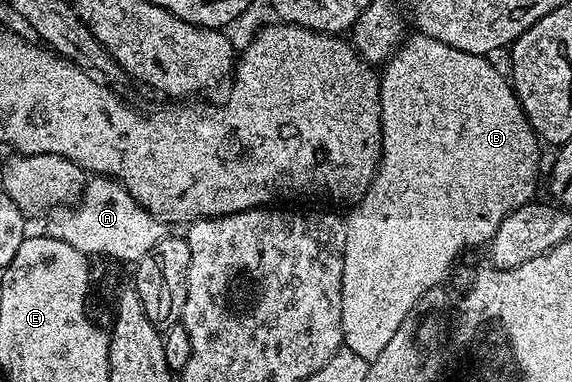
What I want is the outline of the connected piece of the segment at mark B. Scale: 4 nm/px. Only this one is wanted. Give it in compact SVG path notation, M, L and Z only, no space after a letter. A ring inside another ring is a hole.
M416 33L415 38L408 37L399 49L387 59L381 70L379 80L379 99L381 100L381 136L383 152L379 155L379 170L375 174L371 187L365 192L360 202L354 203L346 215L347 239L343 253L343 271L341 272L341 328L343 329L343 346L357 352L370 364L374 358L381 356L389 340L410 318L415 305L446 276L451 270L458 254L471 250L474 246L486 247L498 230L498 226L515 209L532 201L536 197L535 185L539 182L539 154L541 148L532 141L532 129L528 129L526 117L519 103L519 97L497 67L491 63L490 57L481 54L461 52L457 48L449 48L449 44L441 44L441 40L433 40L429 36Z

